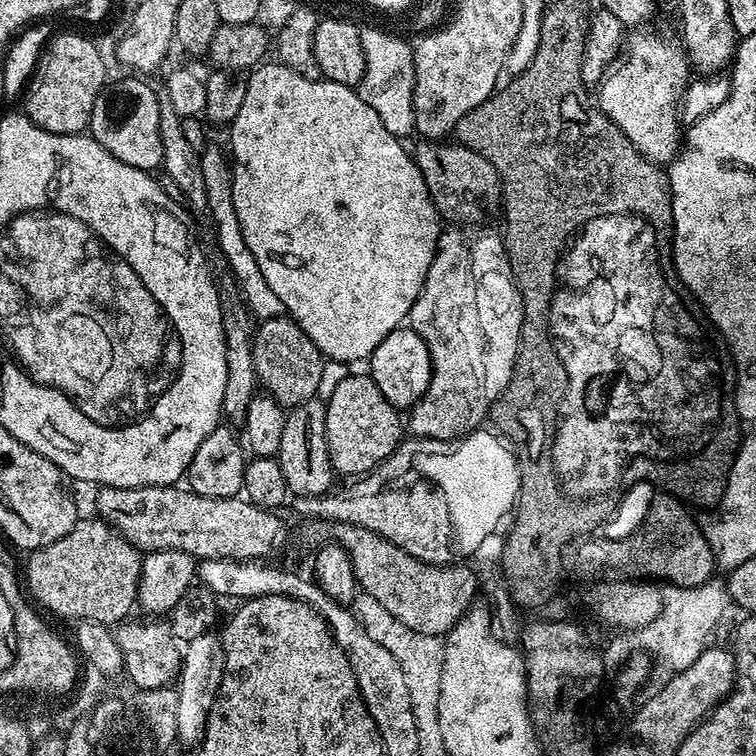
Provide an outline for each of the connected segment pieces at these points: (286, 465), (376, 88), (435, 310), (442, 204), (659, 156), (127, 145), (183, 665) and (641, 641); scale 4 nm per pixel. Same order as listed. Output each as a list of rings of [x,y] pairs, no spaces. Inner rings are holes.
[[[319,398],[307,400],[284,417],[278,459],[282,466],[282,478],[286,478],[286,486],[293,497],[318,496],[333,487],[334,473],[324,433],[324,406],[325,401]]]
[[[363,27],[360,37],[363,53],[366,54],[366,70],[356,88],[359,97],[378,114],[386,130],[397,138],[404,138],[404,135],[412,134],[415,127],[413,114],[413,88],[416,81],[413,64],[415,49],[410,42],[408,44],[394,34],[374,28]]]
[[[452,226],[449,230],[441,231],[440,242],[436,245],[436,256],[432,260],[430,270],[426,274],[426,282],[422,286],[422,290],[418,294],[418,298],[414,302],[414,306],[408,311],[407,327],[413,332],[417,332],[422,338],[422,342],[426,342],[428,353],[432,359],[432,377],[430,378],[430,386],[426,390],[426,394],[422,399],[410,409],[409,418],[406,420],[406,428],[408,428],[413,437],[428,437],[438,440],[457,440],[465,437],[473,430],[479,429],[484,424],[483,420],[489,415],[493,402],[497,400],[504,388],[510,382],[512,371],[516,365],[516,352],[520,348],[520,327],[524,324],[524,299],[521,298],[519,290],[516,288],[516,282],[512,278],[512,267],[508,265],[508,254],[504,250],[504,238],[499,231],[491,232],[488,228],[480,228],[484,226]]]
[[[420,142],[416,152],[414,148],[414,159],[426,182],[426,190],[431,194],[437,212],[445,217],[453,216],[456,222],[483,221],[480,219],[484,216],[484,208],[480,204],[501,203],[500,176],[486,158],[466,145],[459,142],[444,143],[448,142]]]
[[[638,30],[627,33],[622,51],[615,57],[617,60],[605,70],[600,80],[598,107],[620,127],[632,147],[647,160],[664,166],[675,160],[682,148],[680,111],[684,90],[690,83],[690,61],[679,39],[671,40],[660,32],[634,31]]]
[[[120,78],[117,84],[111,85],[107,91],[112,98],[112,114],[118,120],[118,128],[106,128],[106,126],[91,128],[92,139],[97,140],[107,152],[114,154],[118,162],[126,162],[126,166],[141,168],[147,173],[159,169],[164,159],[162,158],[162,134],[158,130],[158,95],[150,96],[150,94],[158,94],[157,89],[155,87],[150,90],[142,88],[138,104],[134,102],[134,88],[130,86],[130,78]]]
[[[215,631],[202,634],[183,645],[180,658],[180,675],[175,681],[174,699],[176,702],[176,735],[177,741],[195,746],[204,736],[214,698],[220,689],[224,677],[224,641]]]
[[[716,583],[699,584],[693,588],[667,585],[663,589],[660,616],[645,628],[627,634],[616,634],[609,642],[608,649],[603,649],[602,659],[605,665],[620,666],[633,654],[647,654],[654,661],[655,675],[657,672],[661,681],[669,680],[674,674],[686,670],[686,666],[694,666],[694,658],[698,658],[698,654],[702,654],[709,643],[708,635],[719,626],[720,619],[730,609],[727,587],[723,583]]]

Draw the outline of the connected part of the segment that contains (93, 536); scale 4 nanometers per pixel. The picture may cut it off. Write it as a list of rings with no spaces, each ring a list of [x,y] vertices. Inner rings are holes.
[[[77,519],[75,526],[65,536],[58,538],[58,542],[50,542],[50,546],[33,548],[27,553],[28,580],[26,576],[26,588],[31,599],[45,613],[53,612],[56,616],[65,616],[66,619],[72,620],[71,622],[93,620],[99,624],[116,626],[129,619],[137,607],[136,595],[140,585],[142,553],[133,544],[126,542],[126,538],[122,538],[122,534],[115,532],[105,520],[91,519]]]

